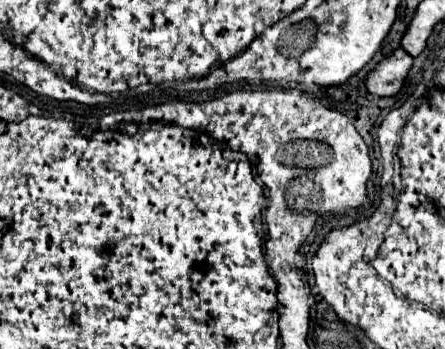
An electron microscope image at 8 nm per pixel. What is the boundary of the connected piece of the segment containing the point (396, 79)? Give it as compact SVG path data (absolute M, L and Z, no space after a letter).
M402 48L394 50L392 56L384 58L376 68L368 72L366 90L374 96L394 96L400 90L408 70L412 68L412 60L414 58Z

